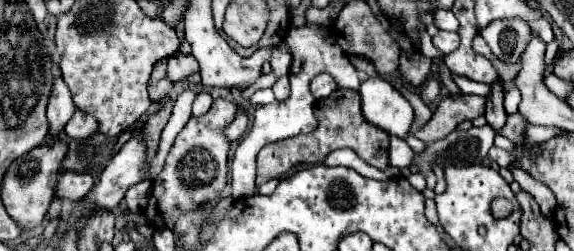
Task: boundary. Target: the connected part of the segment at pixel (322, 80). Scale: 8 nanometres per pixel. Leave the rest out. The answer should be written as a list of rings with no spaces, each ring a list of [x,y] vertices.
[[[318,74],[318,76],[310,82],[310,92],[312,92],[312,96],[314,96],[316,100],[330,96],[336,88],[338,88],[338,86],[336,86],[336,82],[334,82],[334,78],[332,78],[330,74]]]

